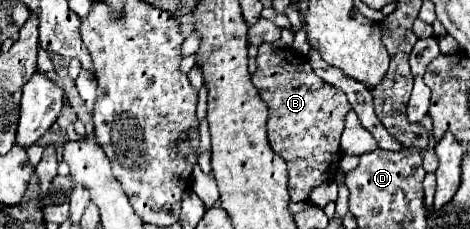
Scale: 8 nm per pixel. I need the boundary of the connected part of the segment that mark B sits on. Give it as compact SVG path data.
M262 44L256 58L258 70L252 74L252 82L260 98L270 108L268 140L272 150L286 160L288 166L288 192L292 202L308 200L314 186L334 180L338 170L340 134L344 130L344 116L352 108L338 88L324 84L314 72L308 60L290 48L278 48Z

